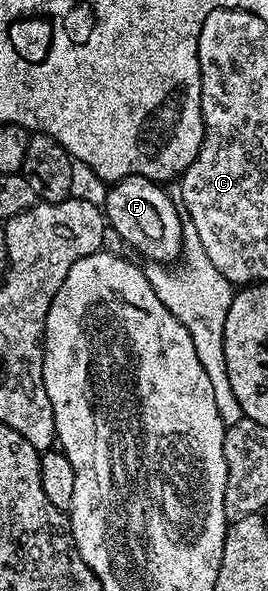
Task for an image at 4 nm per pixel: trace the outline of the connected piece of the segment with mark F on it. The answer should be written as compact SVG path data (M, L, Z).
M127 176L115 181L112 188L102 199L102 211L106 217L106 224L112 228L133 248L141 252L148 262L168 264L181 255L183 246L183 224L181 209L177 201L172 200L163 192L161 185L154 180L147 180L144 176Z

